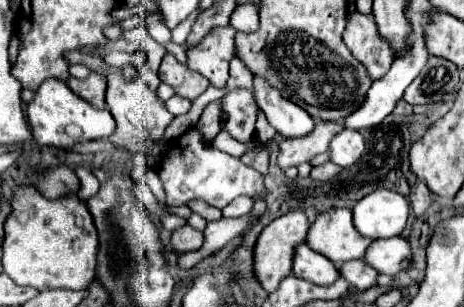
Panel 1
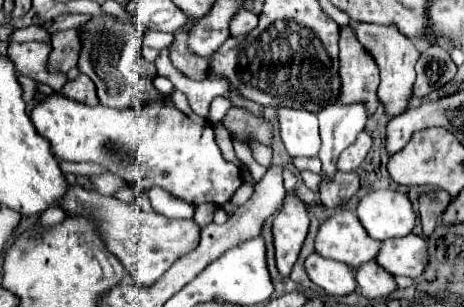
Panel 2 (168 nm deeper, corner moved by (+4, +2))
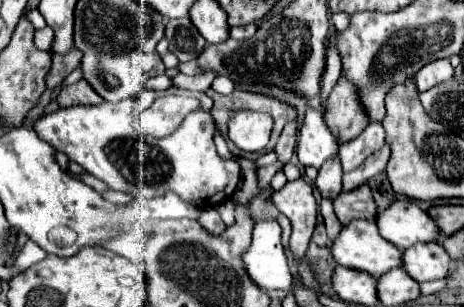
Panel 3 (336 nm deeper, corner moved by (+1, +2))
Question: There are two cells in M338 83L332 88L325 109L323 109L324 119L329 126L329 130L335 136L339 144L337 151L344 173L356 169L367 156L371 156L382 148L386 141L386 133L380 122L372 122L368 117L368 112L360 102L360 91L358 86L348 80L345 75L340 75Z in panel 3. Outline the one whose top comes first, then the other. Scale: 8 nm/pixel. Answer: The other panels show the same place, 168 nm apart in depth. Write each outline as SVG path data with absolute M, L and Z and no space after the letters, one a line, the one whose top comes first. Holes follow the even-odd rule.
M343 74L339 78L326 100L323 114L329 130L341 144L357 138L368 126L370 118L360 102L358 86Z
M370 121L366 129L352 141L339 144L337 151L344 173L356 169L367 156L371 156L385 144L386 133L380 122Z

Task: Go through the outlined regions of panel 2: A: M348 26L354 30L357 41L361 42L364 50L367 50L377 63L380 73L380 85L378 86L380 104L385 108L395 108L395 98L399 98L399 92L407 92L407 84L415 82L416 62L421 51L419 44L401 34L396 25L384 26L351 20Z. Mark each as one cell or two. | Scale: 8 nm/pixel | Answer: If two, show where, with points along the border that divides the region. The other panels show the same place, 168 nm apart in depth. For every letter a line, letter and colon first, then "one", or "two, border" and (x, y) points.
A: one

